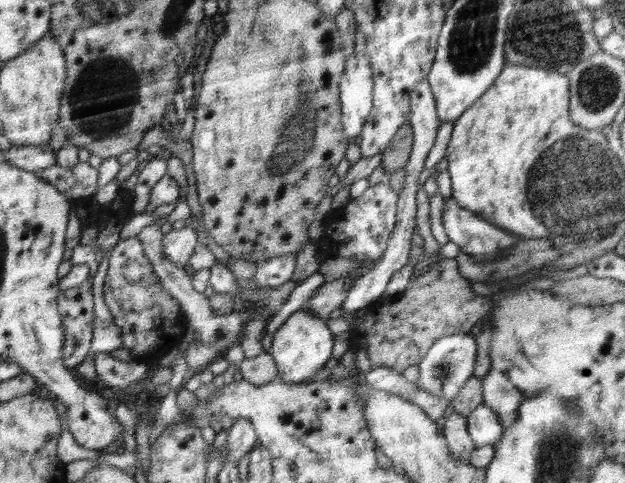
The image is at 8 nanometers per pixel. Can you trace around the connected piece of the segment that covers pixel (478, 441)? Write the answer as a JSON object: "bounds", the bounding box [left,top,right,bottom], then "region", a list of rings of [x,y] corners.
{"bounds":[466,404,503,447],"region":[[[485,404],[476,407],[466,418],[469,435],[476,447],[493,445],[503,435],[499,415]]]}

